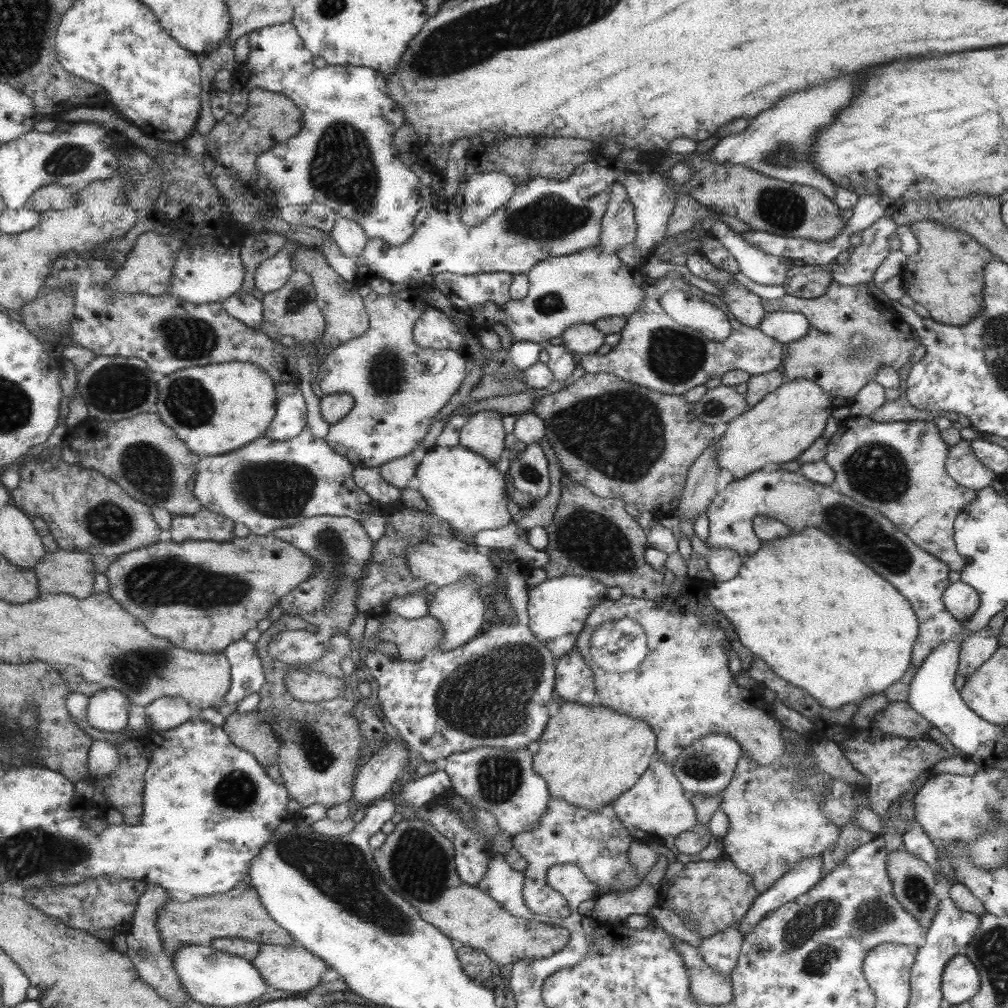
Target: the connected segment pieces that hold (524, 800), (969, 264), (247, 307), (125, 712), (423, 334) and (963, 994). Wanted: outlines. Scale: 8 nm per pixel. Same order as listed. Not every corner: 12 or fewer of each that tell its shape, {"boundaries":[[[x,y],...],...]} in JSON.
{"boundaries":[[[535,745],[446,757],[451,788],[514,837],[551,803]],[[936,219],[910,228],[920,248],[900,272],[934,321],[984,310],[991,252]],[[236,292],[223,306],[232,317],[257,329],[263,301]],[[115,688],[91,696],[87,720],[125,732],[134,702]],[[427,306],[413,338],[421,348],[466,347],[455,323]],[[962,952],[944,967],[949,1004],[969,1001],[982,986],[979,969]]]}

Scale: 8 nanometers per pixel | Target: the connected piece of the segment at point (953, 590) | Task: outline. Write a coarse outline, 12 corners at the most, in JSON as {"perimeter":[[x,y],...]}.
{"perimeter":[[959,580],[943,591],[943,604],[966,622],[980,608],[979,592]]}

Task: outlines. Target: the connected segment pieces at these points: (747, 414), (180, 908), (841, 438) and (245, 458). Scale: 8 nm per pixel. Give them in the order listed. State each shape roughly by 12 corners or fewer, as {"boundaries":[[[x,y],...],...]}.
{"boundaries":[[[786,381],[716,440],[733,480],[798,459],[824,432],[831,396]],[[252,886],[158,910],[164,954],[216,939],[296,944]],[[849,416],[831,487],[962,573],[955,520],[976,491],[934,422]],[[304,428],[202,457],[202,506],[266,536],[381,504]]]}

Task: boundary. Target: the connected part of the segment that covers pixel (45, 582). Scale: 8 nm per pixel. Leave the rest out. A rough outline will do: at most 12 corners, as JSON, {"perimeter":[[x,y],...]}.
{"perimeter":[[48,552],[36,571],[43,597],[94,594],[92,552]]}

